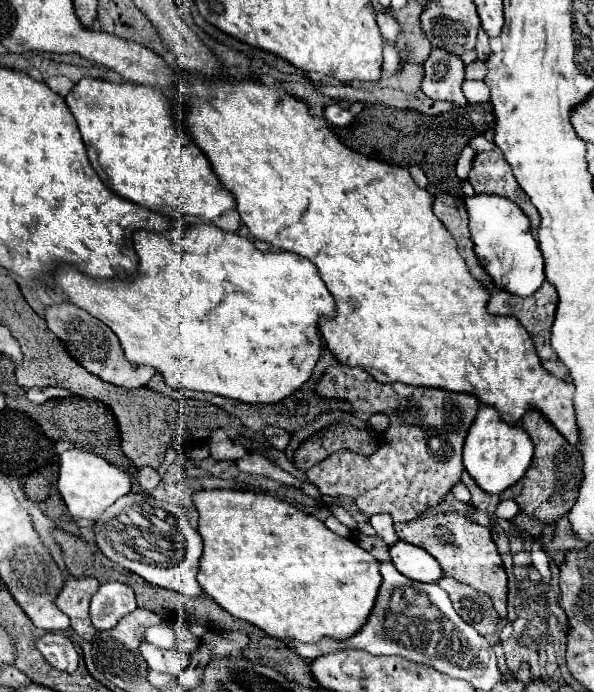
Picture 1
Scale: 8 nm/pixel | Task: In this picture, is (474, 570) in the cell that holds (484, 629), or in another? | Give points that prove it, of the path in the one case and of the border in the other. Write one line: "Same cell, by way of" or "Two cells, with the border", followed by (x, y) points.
Two cells, with the border (444, 575), (454, 578), (457, 582), (467, 584), (467, 586), (471, 586), (471, 588), (483, 594), (487, 594), (492, 600), (502, 623)

